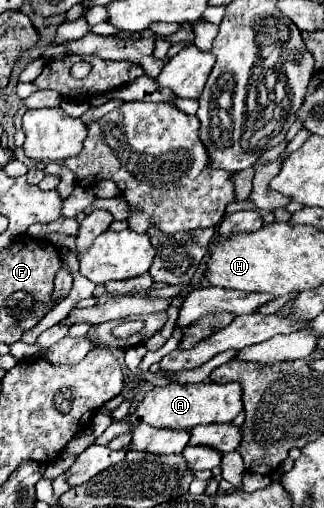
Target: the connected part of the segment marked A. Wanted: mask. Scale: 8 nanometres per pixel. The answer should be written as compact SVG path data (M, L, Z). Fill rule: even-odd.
M203 382L203 384L167 384L167 386L155 386L135 408L135 412L129 416L129 432L113 438L107 446L111 450L128 450L132 441L133 426L137 422L147 422L161 428L181 428L191 430L197 424L211 424L211 422L231 422L239 412L243 410L241 404L241 384L229 382L229 384L215 384L215 382Z

